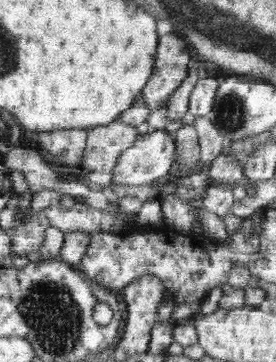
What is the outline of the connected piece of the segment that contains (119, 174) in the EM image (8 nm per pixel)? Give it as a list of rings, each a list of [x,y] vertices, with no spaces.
[[[156,130],[152,133],[139,135],[132,147],[124,149],[116,161],[112,171],[112,184],[123,190],[132,185],[146,185],[162,181],[172,174],[175,155],[174,141],[167,130]]]

